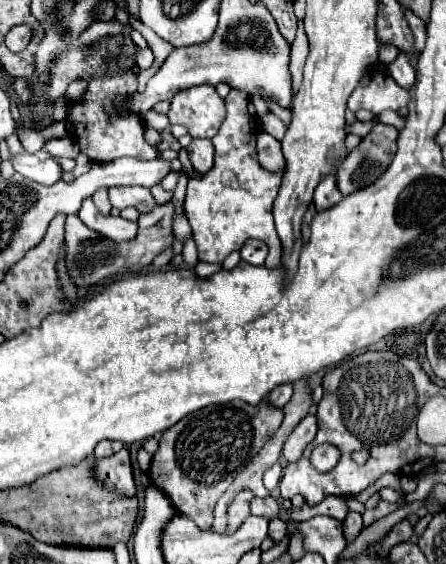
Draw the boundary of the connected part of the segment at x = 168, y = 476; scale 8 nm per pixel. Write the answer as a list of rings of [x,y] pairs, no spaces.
[[[234,400],[192,412],[168,428],[160,438],[160,448],[148,468],[150,484],[160,488],[174,508],[182,516],[192,518],[200,530],[210,530],[216,500],[248,466],[248,462],[254,460],[260,448],[280,428],[282,420],[284,412],[268,400],[262,400],[256,406]]]

